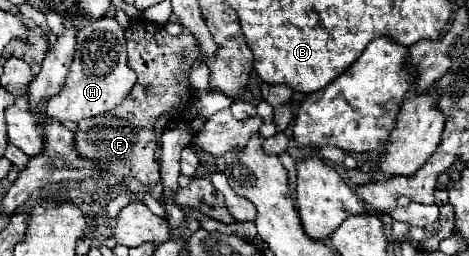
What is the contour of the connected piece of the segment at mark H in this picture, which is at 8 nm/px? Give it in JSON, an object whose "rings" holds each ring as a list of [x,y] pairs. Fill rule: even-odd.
{"rings":[[[102,17],[100,21],[78,29],[76,53],[72,71],[68,73],[64,91],[56,99],[48,101],[46,115],[58,121],[82,121],[120,105],[136,83],[136,73],[128,65],[124,29],[114,17]]]}

